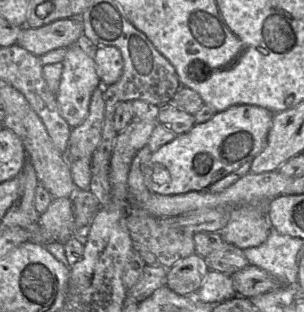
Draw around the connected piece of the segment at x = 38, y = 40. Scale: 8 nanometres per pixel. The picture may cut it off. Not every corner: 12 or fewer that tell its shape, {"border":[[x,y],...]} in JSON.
{"border":[[82,20],[22,27],[16,44],[40,57],[84,37]]}

